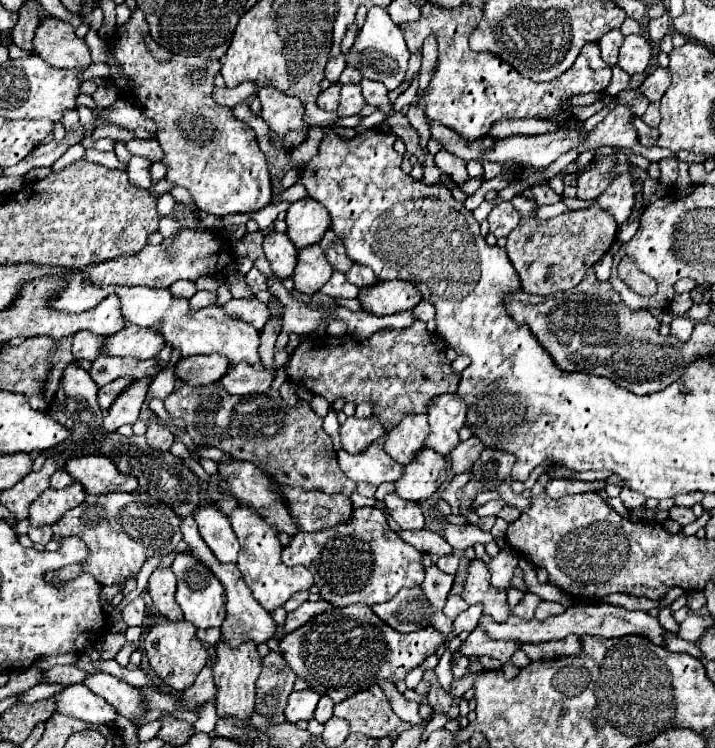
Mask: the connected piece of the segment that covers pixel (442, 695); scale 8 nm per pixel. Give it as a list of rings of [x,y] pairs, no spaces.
[[[426,670],[422,678],[430,684],[430,692],[426,696],[428,698],[428,704],[436,712],[444,712],[448,718],[458,718],[458,702],[454,702],[454,698],[444,692],[444,688],[440,686],[434,670]]]

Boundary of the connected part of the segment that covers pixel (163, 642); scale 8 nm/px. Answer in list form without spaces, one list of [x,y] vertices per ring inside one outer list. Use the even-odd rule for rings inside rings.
[[[158,616],[158,622],[150,628],[150,632],[144,638],[144,650],[156,674],[162,678],[164,684],[168,684],[174,690],[190,688],[198,672],[208,662],[208,650],[198,640],[196,626],[188,624],[186,620],[164,620],[164,616]]]

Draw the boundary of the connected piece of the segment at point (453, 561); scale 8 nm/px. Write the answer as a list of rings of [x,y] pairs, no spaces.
[[[448,554],[448,556],[442,556],[436,566],[442,570],[442,572],[448,572],[448,574],[454,574],[456,568],[458,568],[458,556],[456,554]]]

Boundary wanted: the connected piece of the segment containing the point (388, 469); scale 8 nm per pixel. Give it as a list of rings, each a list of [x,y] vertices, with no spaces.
[[[384,438],[372,442],[364,452],[358,456],[350,456],[344,450],[338,450],[338,464],[342,472],[354,482],[368,482],[380,486],[382,482],[394,482],[402,476],[402,466],[396,464],[382,448]]]

